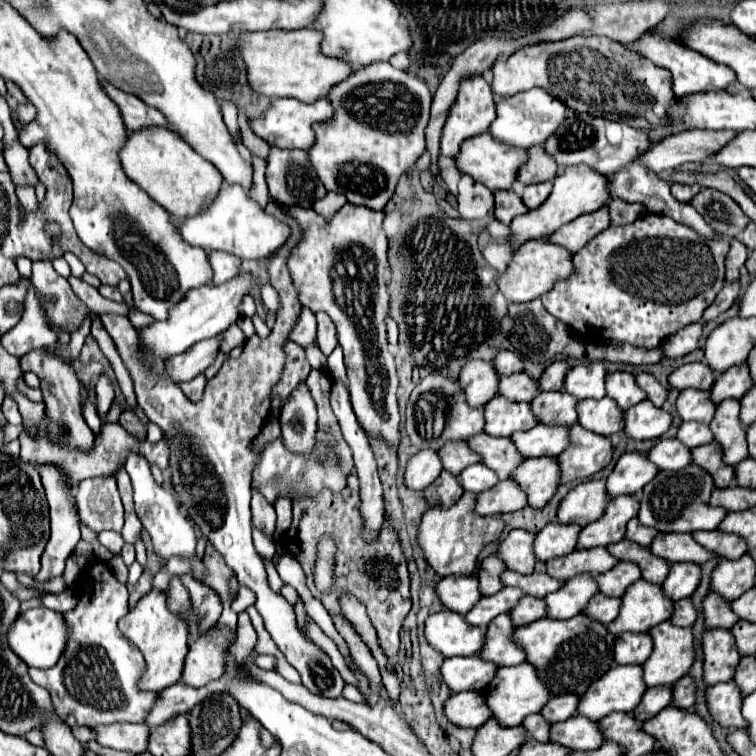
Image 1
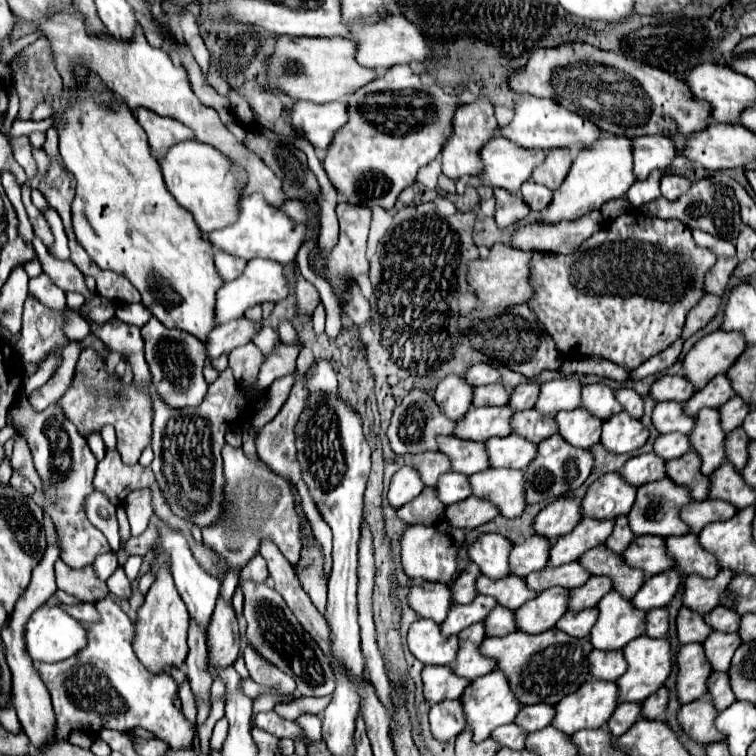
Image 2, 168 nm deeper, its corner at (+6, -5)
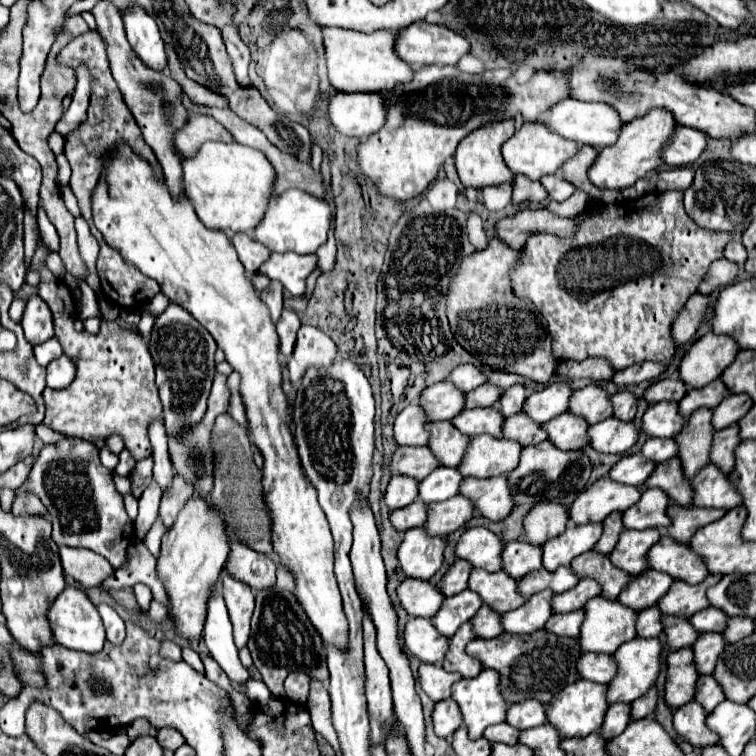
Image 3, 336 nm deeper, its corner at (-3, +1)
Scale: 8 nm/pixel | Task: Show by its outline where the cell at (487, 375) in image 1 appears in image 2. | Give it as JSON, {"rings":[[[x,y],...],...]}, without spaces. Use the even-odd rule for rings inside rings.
{"rings":[[[450,374],[448,378],[440,380],[440,384],[434,390],[434,400],[440,406],[440,410],[446,414],[450,420],[460,420],[470,408],[472,402],[472,390],[462,376]]]}

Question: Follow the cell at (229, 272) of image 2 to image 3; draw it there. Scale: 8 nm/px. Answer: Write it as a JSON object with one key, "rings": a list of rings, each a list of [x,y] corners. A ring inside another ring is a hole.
{"rings":[[[243,232],[235,234],[233,240],[231,240],[231,244],[235,246],[237,256],[239,256],[241,264],[245,266],[245,272],[247,272],[247,274],[255,274],[255,272],[259,270],[259,266],[261,266],[261,264],[269,258],[269,254],[271,254],[263,244],[255,242],[253,238],[249,238],[249,236],[243,234]]]}

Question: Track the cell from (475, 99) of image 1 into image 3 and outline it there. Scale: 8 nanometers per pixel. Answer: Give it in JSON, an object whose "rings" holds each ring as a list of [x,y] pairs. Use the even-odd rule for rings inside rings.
{"rings":[[[499,120],[493,124],[485,124],[477,130],[473,130],[471,134],[467,134],[455,152],[455,164],[457,164],[457,172],[459,178],[463,182],[465,188],[475,186],[475,188],[483,188],[483,186],[497,186],[503,182],[511,182],[513,174],[509,168],[505,168],[505,162],[501,158],[501,146],[515,134],[515,126],[513,120]]]}

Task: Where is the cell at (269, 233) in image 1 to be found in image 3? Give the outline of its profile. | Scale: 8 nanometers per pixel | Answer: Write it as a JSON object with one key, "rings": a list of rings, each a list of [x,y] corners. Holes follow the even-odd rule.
{"rings":[[[285,190],[283,194],[273,194],[269,198],[261,224],[253,228],[249,236],[265,244],[271,252],[313,254],[327,240],[329,222],[331,222],[331,210],[325,200],[319,200],[303,190]]]}

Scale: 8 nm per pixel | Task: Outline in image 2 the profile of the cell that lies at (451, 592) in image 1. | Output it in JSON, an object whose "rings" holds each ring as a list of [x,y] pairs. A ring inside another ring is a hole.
{"rings":[[[438,582],[412,584],[408,592],[408,606],[420,618],[428,618],[440,624],[448,614],[448,606],[452,606],[450,588]]]}

